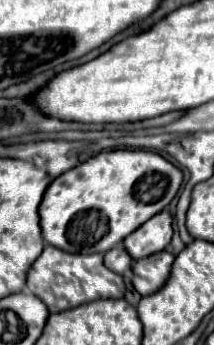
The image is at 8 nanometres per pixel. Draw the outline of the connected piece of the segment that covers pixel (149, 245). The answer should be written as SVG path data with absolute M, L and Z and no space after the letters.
M163 210L155 218L147 220L139 230L129 234L123 244L127 246L127 252L135 260L139 260L155 252L163 252L169 246L171 236L173 236L173 216L169 214L169 210Z

